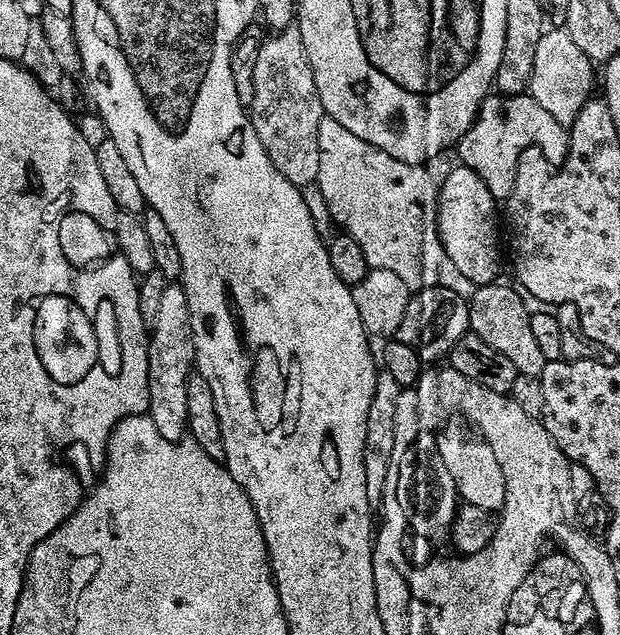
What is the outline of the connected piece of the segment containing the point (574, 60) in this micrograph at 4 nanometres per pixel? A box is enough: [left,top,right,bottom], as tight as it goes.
[527,29,598,128]

